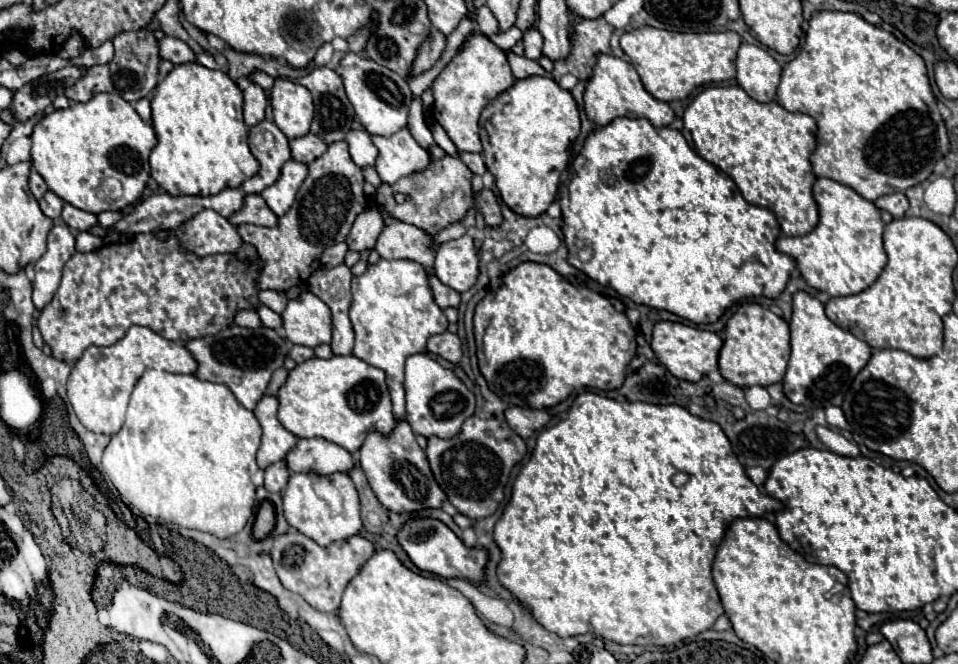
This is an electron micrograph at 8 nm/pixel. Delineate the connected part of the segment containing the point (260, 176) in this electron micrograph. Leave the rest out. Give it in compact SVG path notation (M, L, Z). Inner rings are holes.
M260 121L258 125L250 127L248 145L260 163L260 171L242 183L242 191L262 193L278 179L280 167L290 159L288 139L272 121Z

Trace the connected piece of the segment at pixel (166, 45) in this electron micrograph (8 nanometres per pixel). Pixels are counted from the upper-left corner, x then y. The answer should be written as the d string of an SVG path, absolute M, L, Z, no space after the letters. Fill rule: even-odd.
M164 37L164 39L160 39L158 41L158 53L160 53L162 59L172 61L174 65L196 61L194 51L182 39L176 39L176 37Z

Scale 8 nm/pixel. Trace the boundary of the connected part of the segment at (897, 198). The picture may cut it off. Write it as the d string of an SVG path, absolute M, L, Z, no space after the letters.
M890 193L890 195L878 197L878 199L874 201L874 205L876 205L878 209L888 211L894 219L898 219L898 217L904 217L904 213L906 213L906 209L908 209L908 199L906 199L904 193Z

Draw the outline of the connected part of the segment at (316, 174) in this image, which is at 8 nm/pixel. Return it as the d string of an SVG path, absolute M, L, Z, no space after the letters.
M336 141L328 145L328 151L308 165L308 177L298 189L296 201L286 215L278 219L278 225L264 229L258 225L238 225L242 241L252 243L264 261L258 273L258 289L288 291L290 287L304 285L308 277L320 267L320 255L332 243L346 241L350 227L358 213L366 207L368 199L362 191L362 169L354 165L346 143Z

